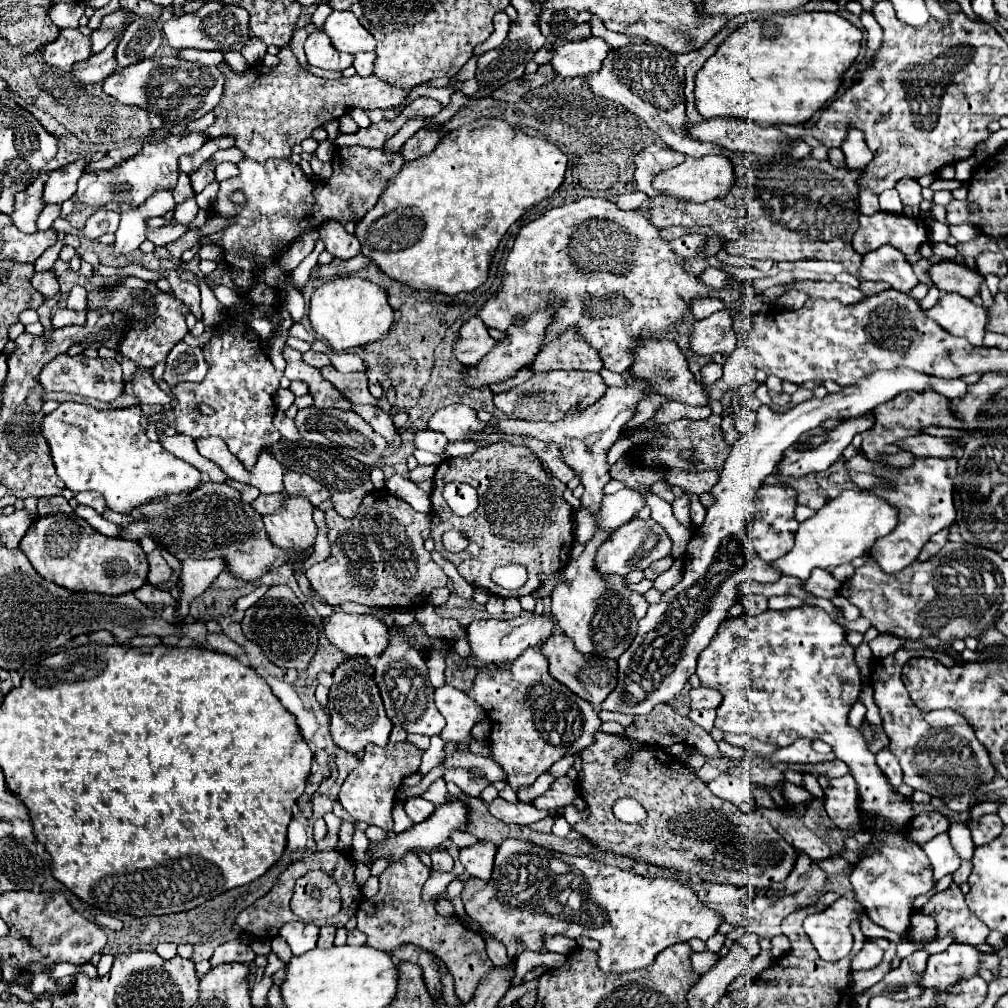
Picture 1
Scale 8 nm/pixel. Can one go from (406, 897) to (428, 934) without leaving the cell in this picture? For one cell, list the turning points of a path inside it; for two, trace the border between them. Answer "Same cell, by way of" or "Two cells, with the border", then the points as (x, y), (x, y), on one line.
Same cell, by way of (416, 902), (417, 910)

